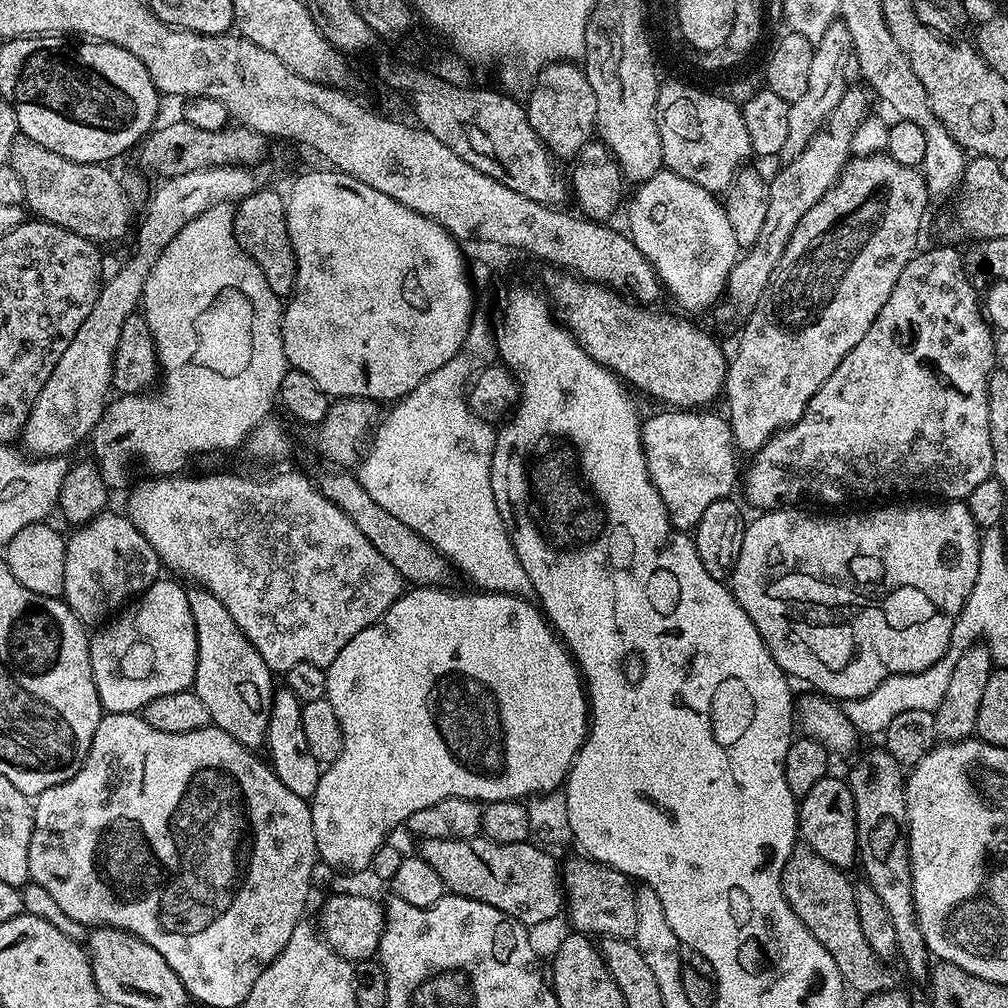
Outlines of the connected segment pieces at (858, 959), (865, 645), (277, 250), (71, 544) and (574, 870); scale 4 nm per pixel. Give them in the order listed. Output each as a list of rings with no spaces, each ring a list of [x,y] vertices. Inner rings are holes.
[[[797,846],[792,857],[786,862],[782,874],[782,890],[786,894],[786,902],[802,918],[806,930],[830,950],[830,958],[834,958],[834,966],[842,974],[845,985],[859,994],[868,994],[873,990],[887,990],[897,987],[896,972],[893,965],[880,960],[874,950],[870,950],[870,942],[866,942],[866,934],[862,934],[862,925],[858,923],[858,906],[853,881],[848,881],[847,871],[835,868],[822,854],[818,854],[807,846]]]
[[[963,500],[943,502],[888,502],[885,508],[873,512],[848,512],[845,516],[819,516],[816,512],[803,512],[800,506],[773,508],[759,513],[757,520],[747,521],[742,550],[730,577],[730,587],[736,601],[750,614],[750,622],[762,634],[774,662],[793,681],[805,680],[809,689],[837,702],[857,700],[870,695],[878,685],[891,676],[914,674],[934,666],[948,652],[948,643],[964,603],[974,590],[980,562],[981,529],[977,528],[967,503]]]
[[[263,186],[240,200],[235,205],[232,221],[236,244],[266,274],[266,282],[270,282],[270,290],[274,295],[287,298],[296,285],[296,259],[294,246],[290,242],[290,230],[286,226],[286,200],[283,195],[271,192]]]
[[[105,510],[73,532],[76,533],[69,535],[64,545],[66,570],[62,599],[86,626],[107,621],[121,605],[139,597],[155,580],[161,579],[160,556],[127,515]]]
[[[594,860],[563,861],[562,887],[566,893],[566,916],[572,919],[577,933],[587,934],[592,938],[617,936],[623,940],[632,940],[637,925],[636,905],[637,889],[626,874],[613,868],[605,868]]]

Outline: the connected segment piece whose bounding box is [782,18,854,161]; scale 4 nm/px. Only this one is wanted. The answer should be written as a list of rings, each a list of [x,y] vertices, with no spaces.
[[[837,18],[832,25],[827,26],[820,40],[815,41],[812,49],[814,62],[810,64],[810,82],[806,82],[806,94],[802,98],[791,101],[788,106],[788,121],[790,130],[786,130],[786,146],[782,153],[785,161],[793,160],[815,138],[817,132],[825,127],[828,115],[838,106],[846,87],[844,67],[854,60],[850,30],[844,21]]]

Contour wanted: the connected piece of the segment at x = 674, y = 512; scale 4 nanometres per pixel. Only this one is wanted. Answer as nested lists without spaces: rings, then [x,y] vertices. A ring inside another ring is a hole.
[[[660,410],[657,416],[643,421],[640,441],[644,444],[644,457],[650,478],[662,494],[672,525],[681,530],[695,529],[696,523],[706,514],[710,502],[729,499],[732,487],[737,487],[736,456],[738,449],[732,439],[732,425],[723,415],[715,416],[712,410]]]

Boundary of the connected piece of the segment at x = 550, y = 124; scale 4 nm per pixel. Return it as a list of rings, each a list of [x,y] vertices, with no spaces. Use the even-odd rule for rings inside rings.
[[[557,62],[546,64],[536,73],[531,81],[532,93],[526,99],[528,109],[528,121],[534,126],[534,134],[546,145],[553,157],[571,161],[582,150],[585,143],[593,139],[596,115],[598,114],[598,102],[594,99],[594,90],[586,78],[583,67],[576,62]]]

